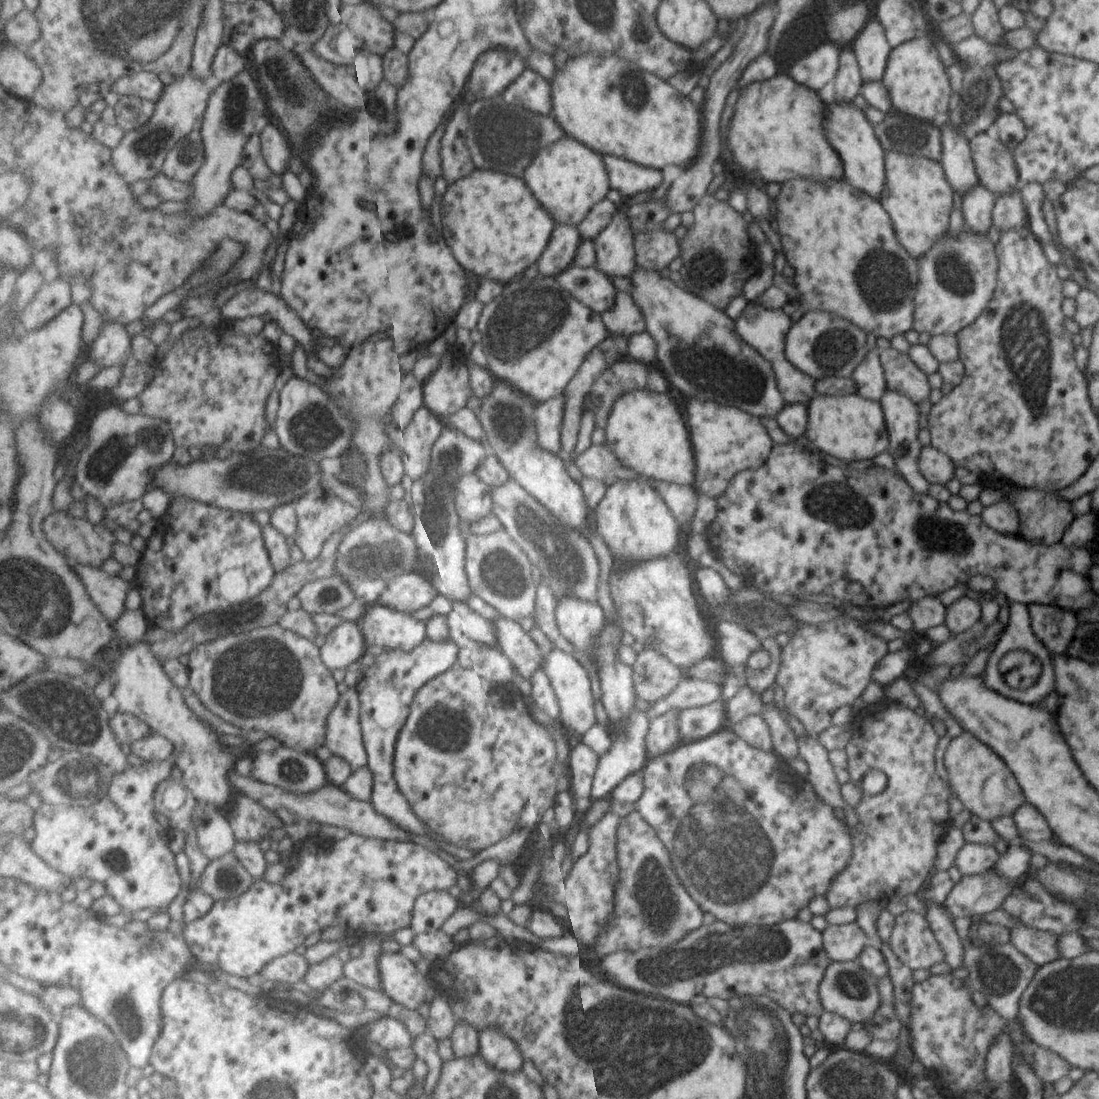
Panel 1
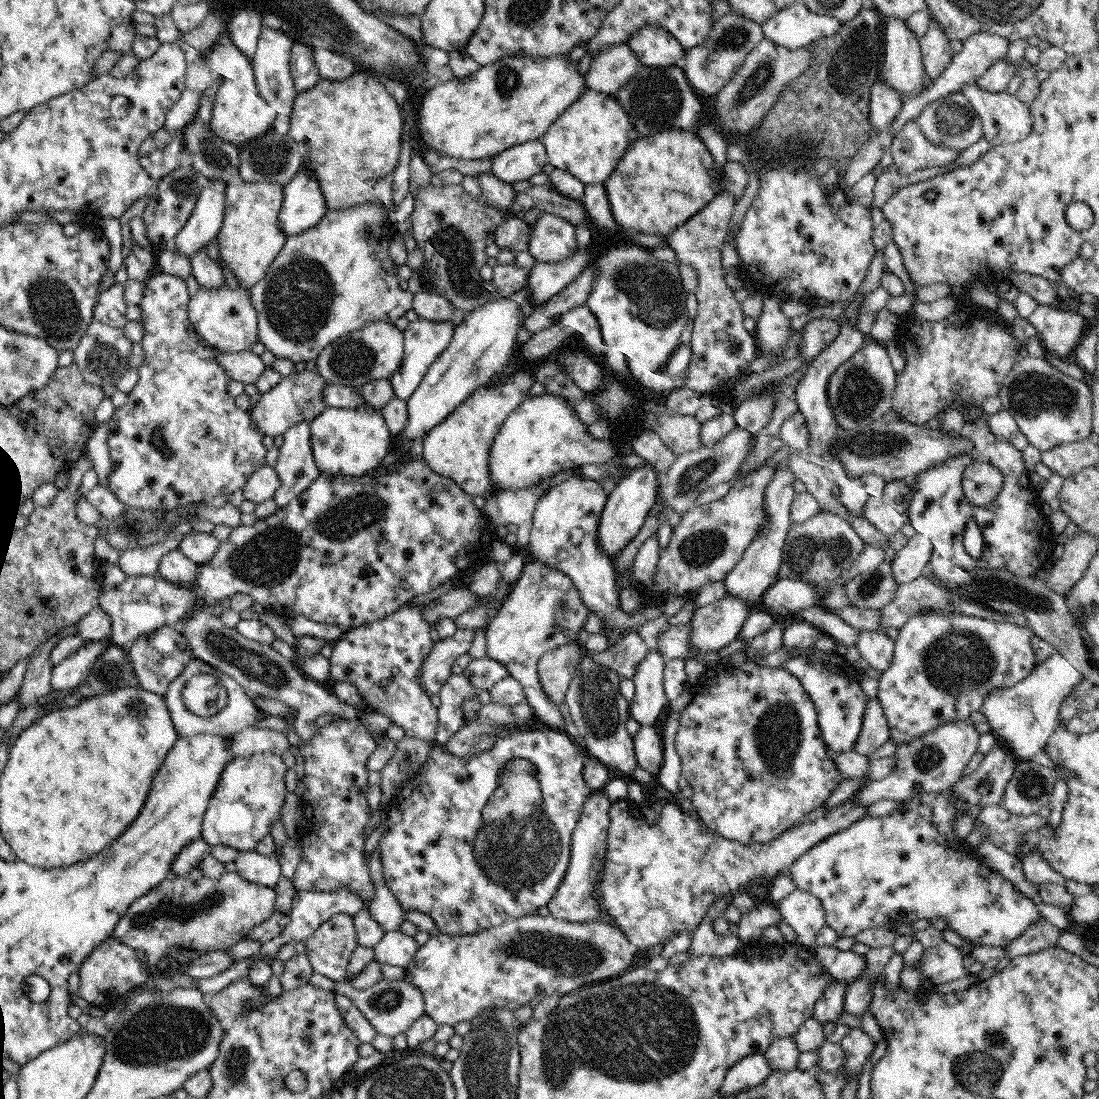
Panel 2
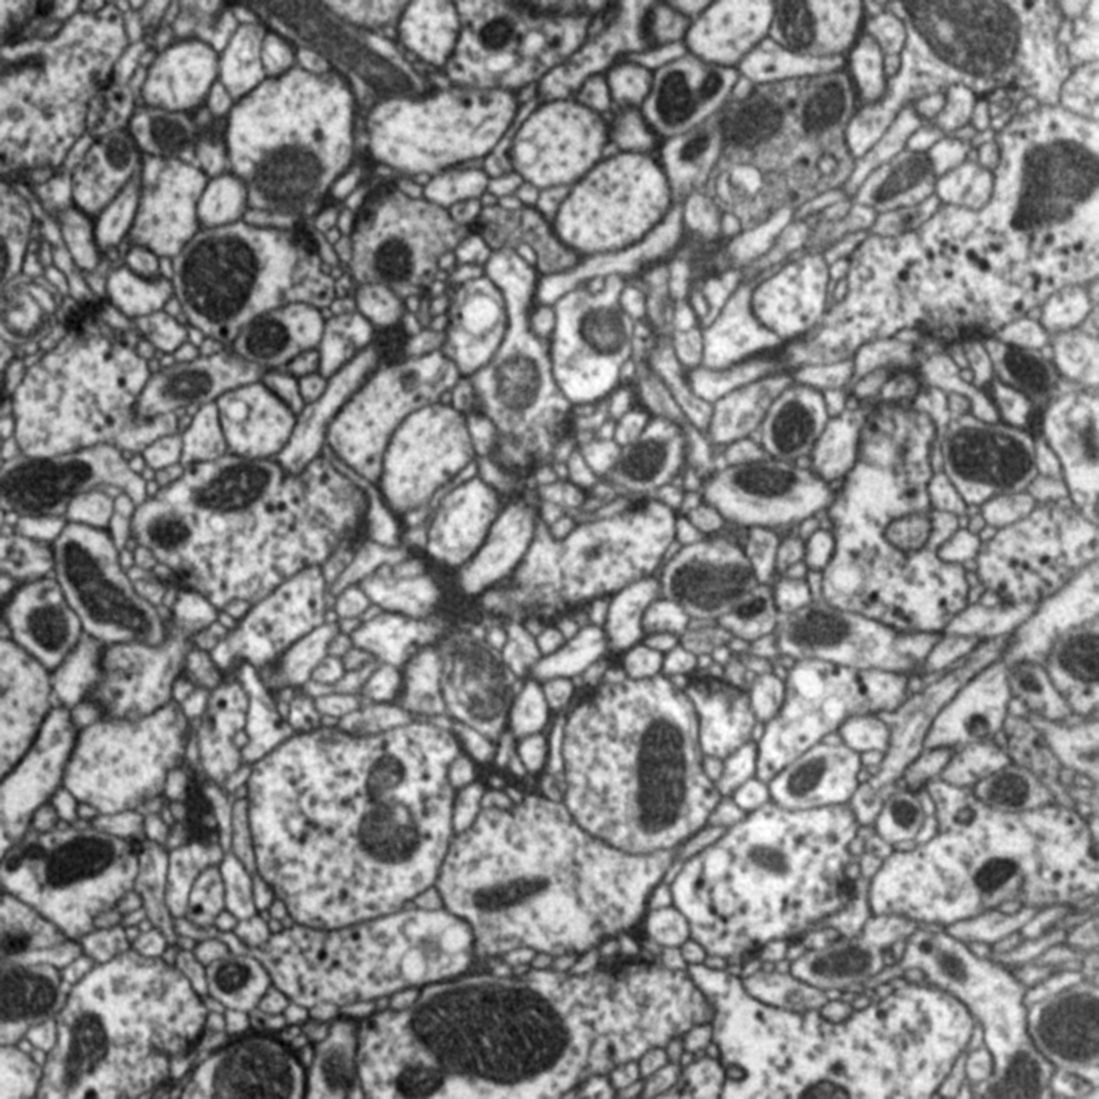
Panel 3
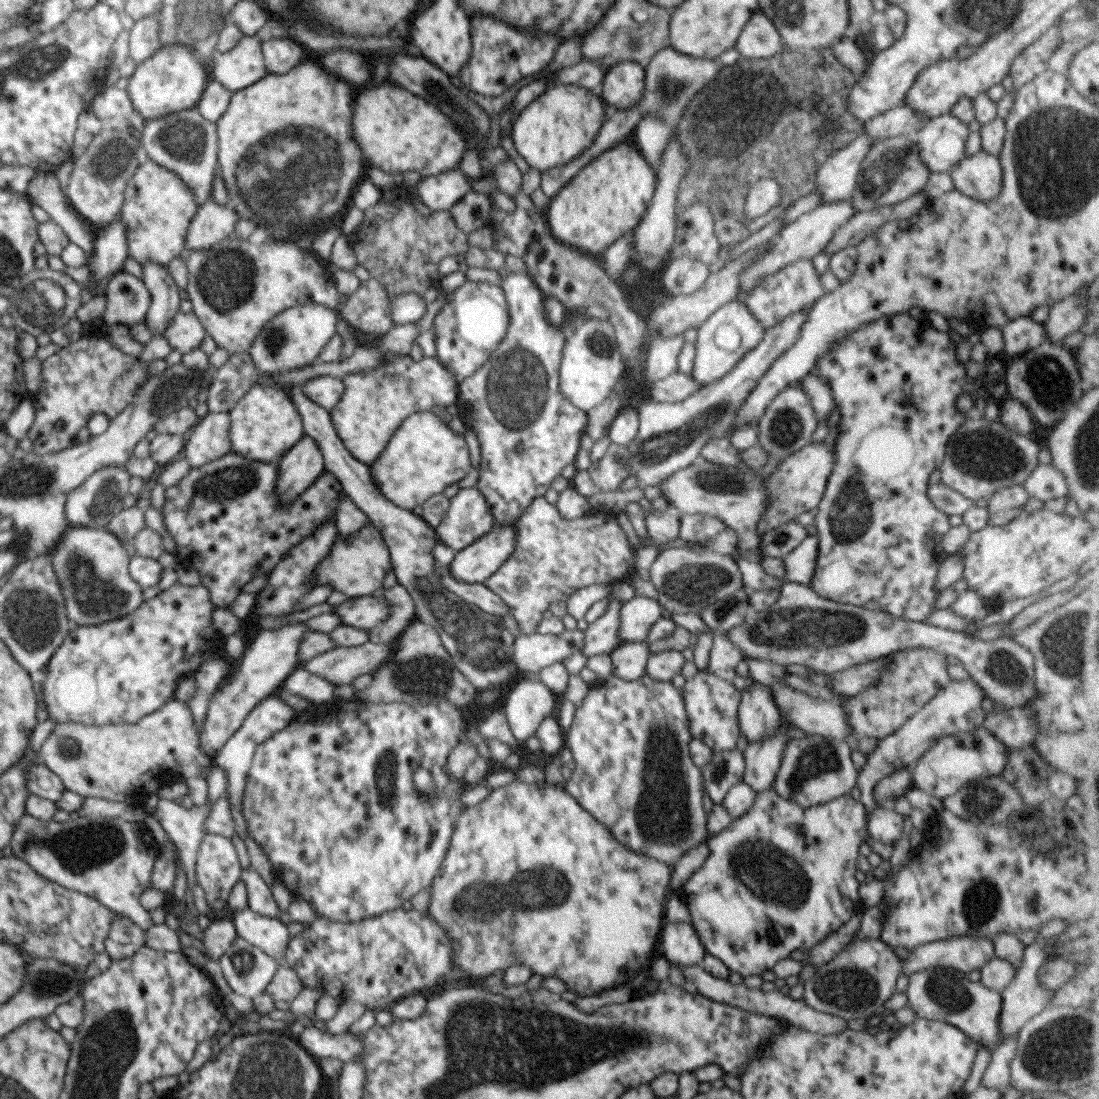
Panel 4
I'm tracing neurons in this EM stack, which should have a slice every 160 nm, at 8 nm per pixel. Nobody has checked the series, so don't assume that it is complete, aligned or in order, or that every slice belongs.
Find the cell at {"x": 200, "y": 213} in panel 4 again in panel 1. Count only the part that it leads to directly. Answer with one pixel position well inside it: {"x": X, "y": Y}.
{"x": 854, "y": 138}

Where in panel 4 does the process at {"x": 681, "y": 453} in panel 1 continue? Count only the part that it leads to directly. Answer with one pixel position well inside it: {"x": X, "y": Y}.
{"x": 425, "y": 457}

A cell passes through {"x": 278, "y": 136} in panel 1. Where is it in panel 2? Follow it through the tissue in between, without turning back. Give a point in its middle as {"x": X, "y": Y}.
{"x": 886, "y": 102}

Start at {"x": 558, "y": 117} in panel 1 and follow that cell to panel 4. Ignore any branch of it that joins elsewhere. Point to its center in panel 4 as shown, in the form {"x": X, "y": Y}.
{"x": 397, "y": 132}

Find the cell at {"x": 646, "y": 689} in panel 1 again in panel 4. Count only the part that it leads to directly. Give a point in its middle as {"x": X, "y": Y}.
{"x": 421, "y": 670}

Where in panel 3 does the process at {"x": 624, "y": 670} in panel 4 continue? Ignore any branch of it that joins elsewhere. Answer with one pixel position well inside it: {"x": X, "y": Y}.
{"x": 641, "y": 662}

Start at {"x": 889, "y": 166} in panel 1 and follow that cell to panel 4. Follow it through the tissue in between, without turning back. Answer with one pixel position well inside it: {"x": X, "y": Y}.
{"x": 159, "y": 205}

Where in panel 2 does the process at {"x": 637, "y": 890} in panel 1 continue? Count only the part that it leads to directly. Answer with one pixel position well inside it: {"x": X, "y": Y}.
{"x": 576, "y": 900}

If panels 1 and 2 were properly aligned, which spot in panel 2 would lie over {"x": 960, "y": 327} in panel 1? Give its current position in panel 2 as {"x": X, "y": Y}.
{"x": 226, "y": 348}

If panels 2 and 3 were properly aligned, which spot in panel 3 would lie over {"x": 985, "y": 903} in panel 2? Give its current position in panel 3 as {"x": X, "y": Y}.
{"x": 845, "y": 937}

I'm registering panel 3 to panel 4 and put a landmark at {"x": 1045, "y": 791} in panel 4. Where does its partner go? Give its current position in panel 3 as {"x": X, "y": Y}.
{"x": 1064, "y": 783}

